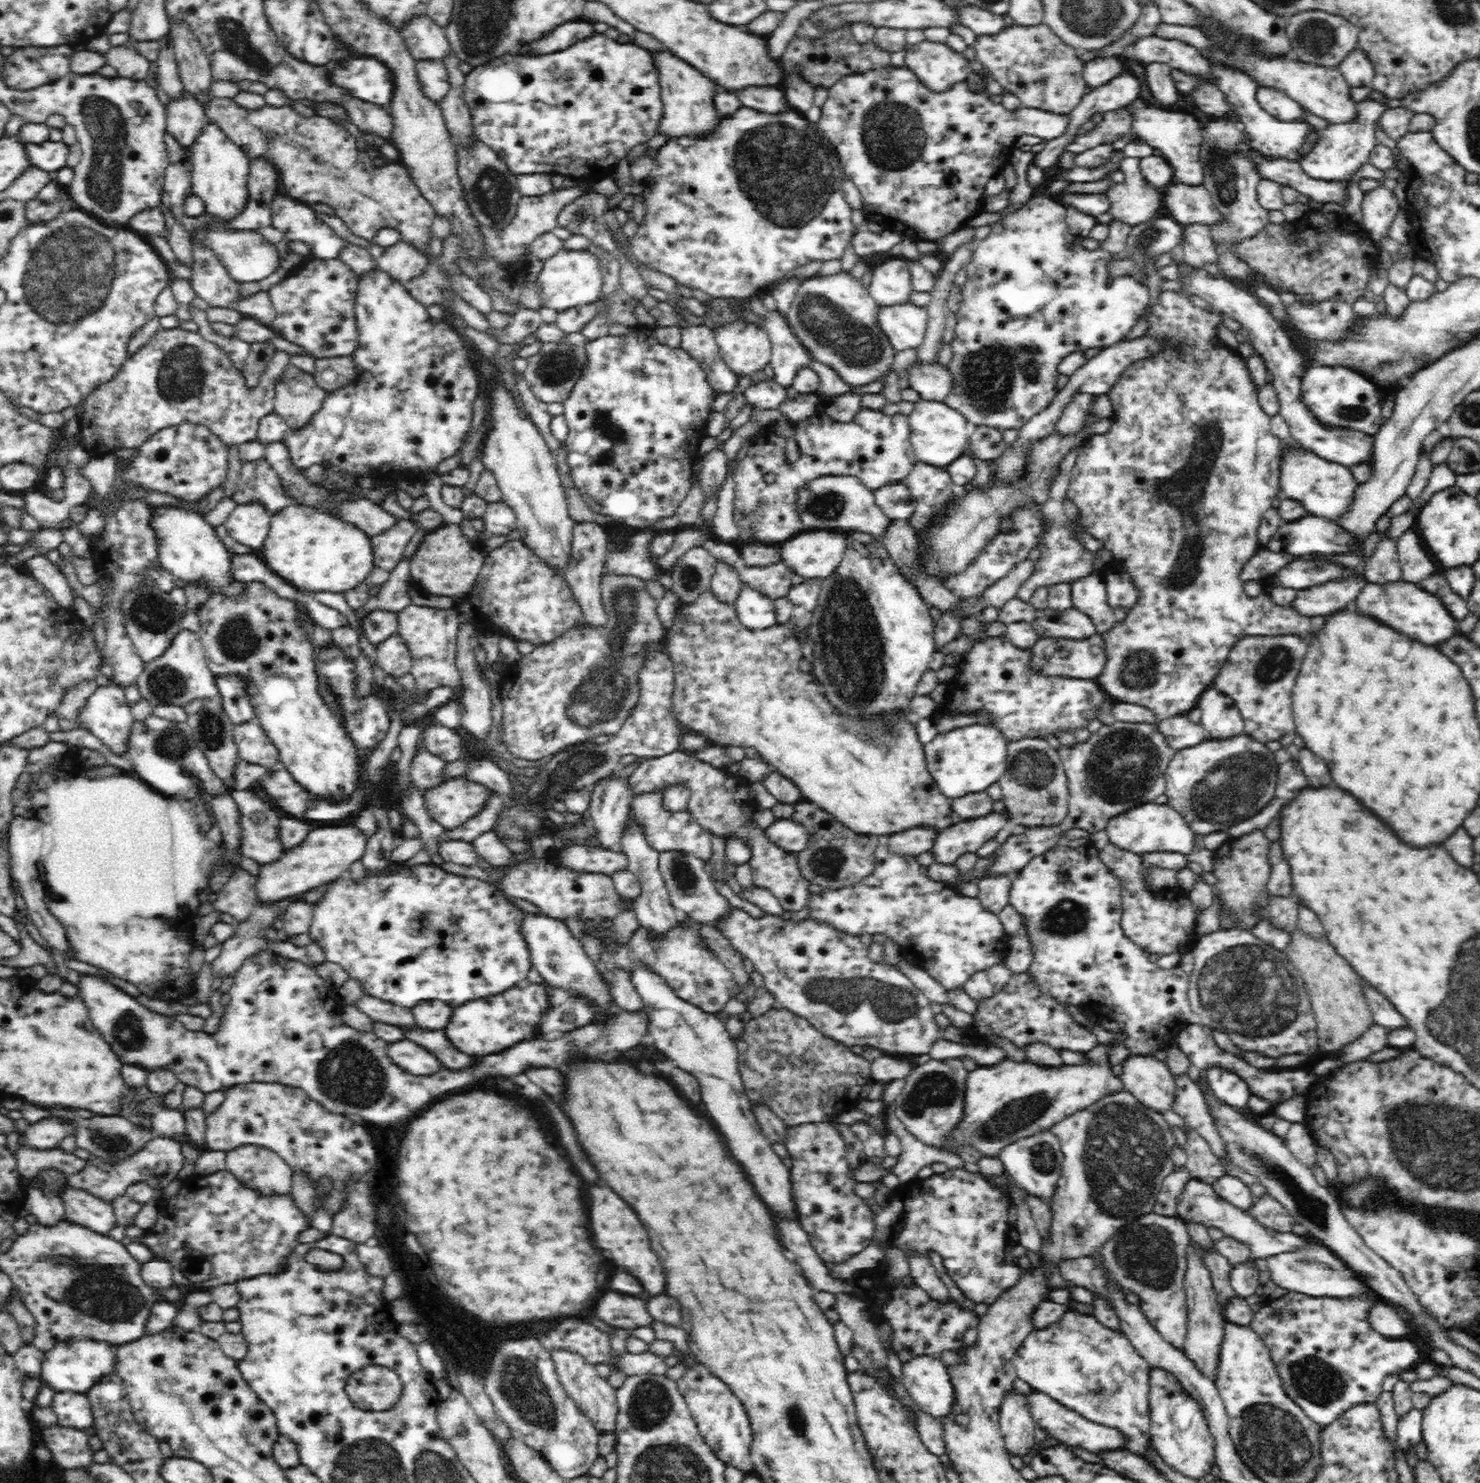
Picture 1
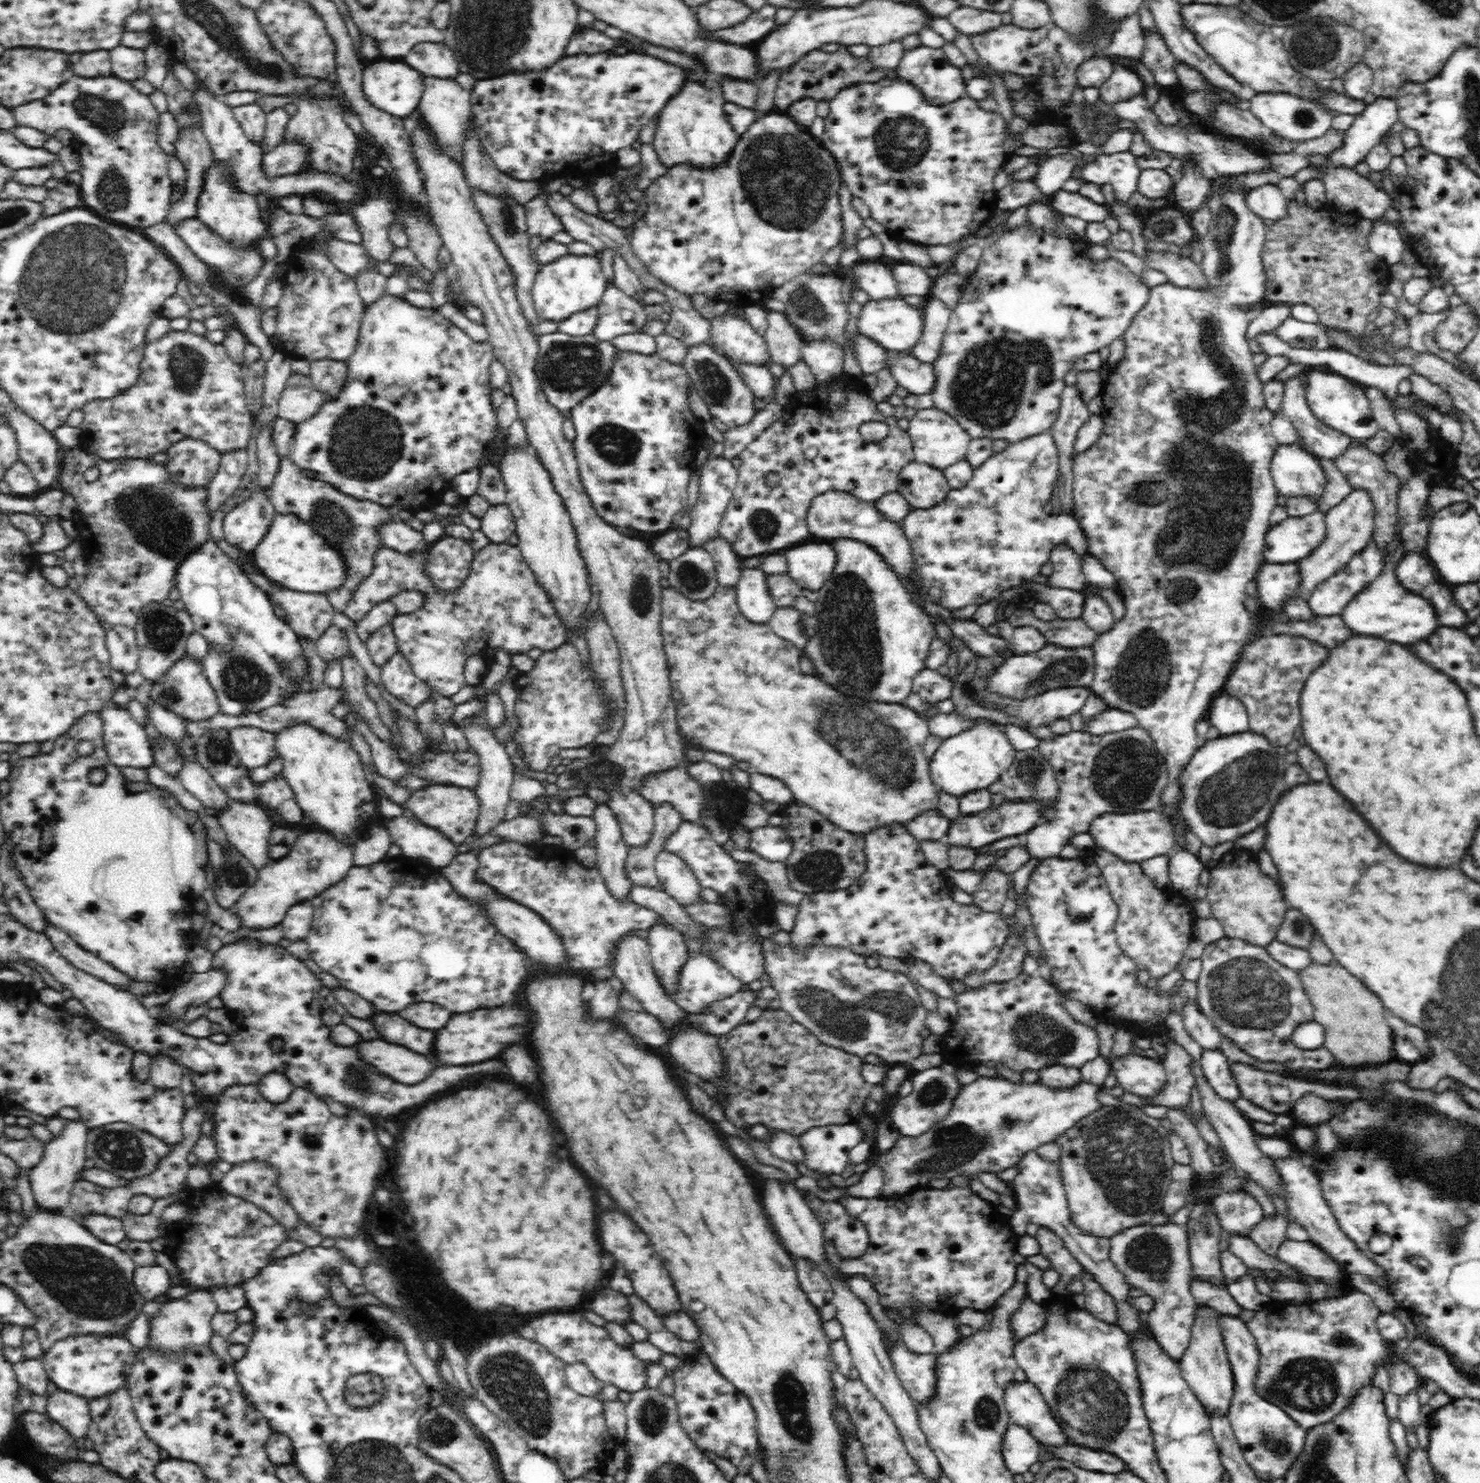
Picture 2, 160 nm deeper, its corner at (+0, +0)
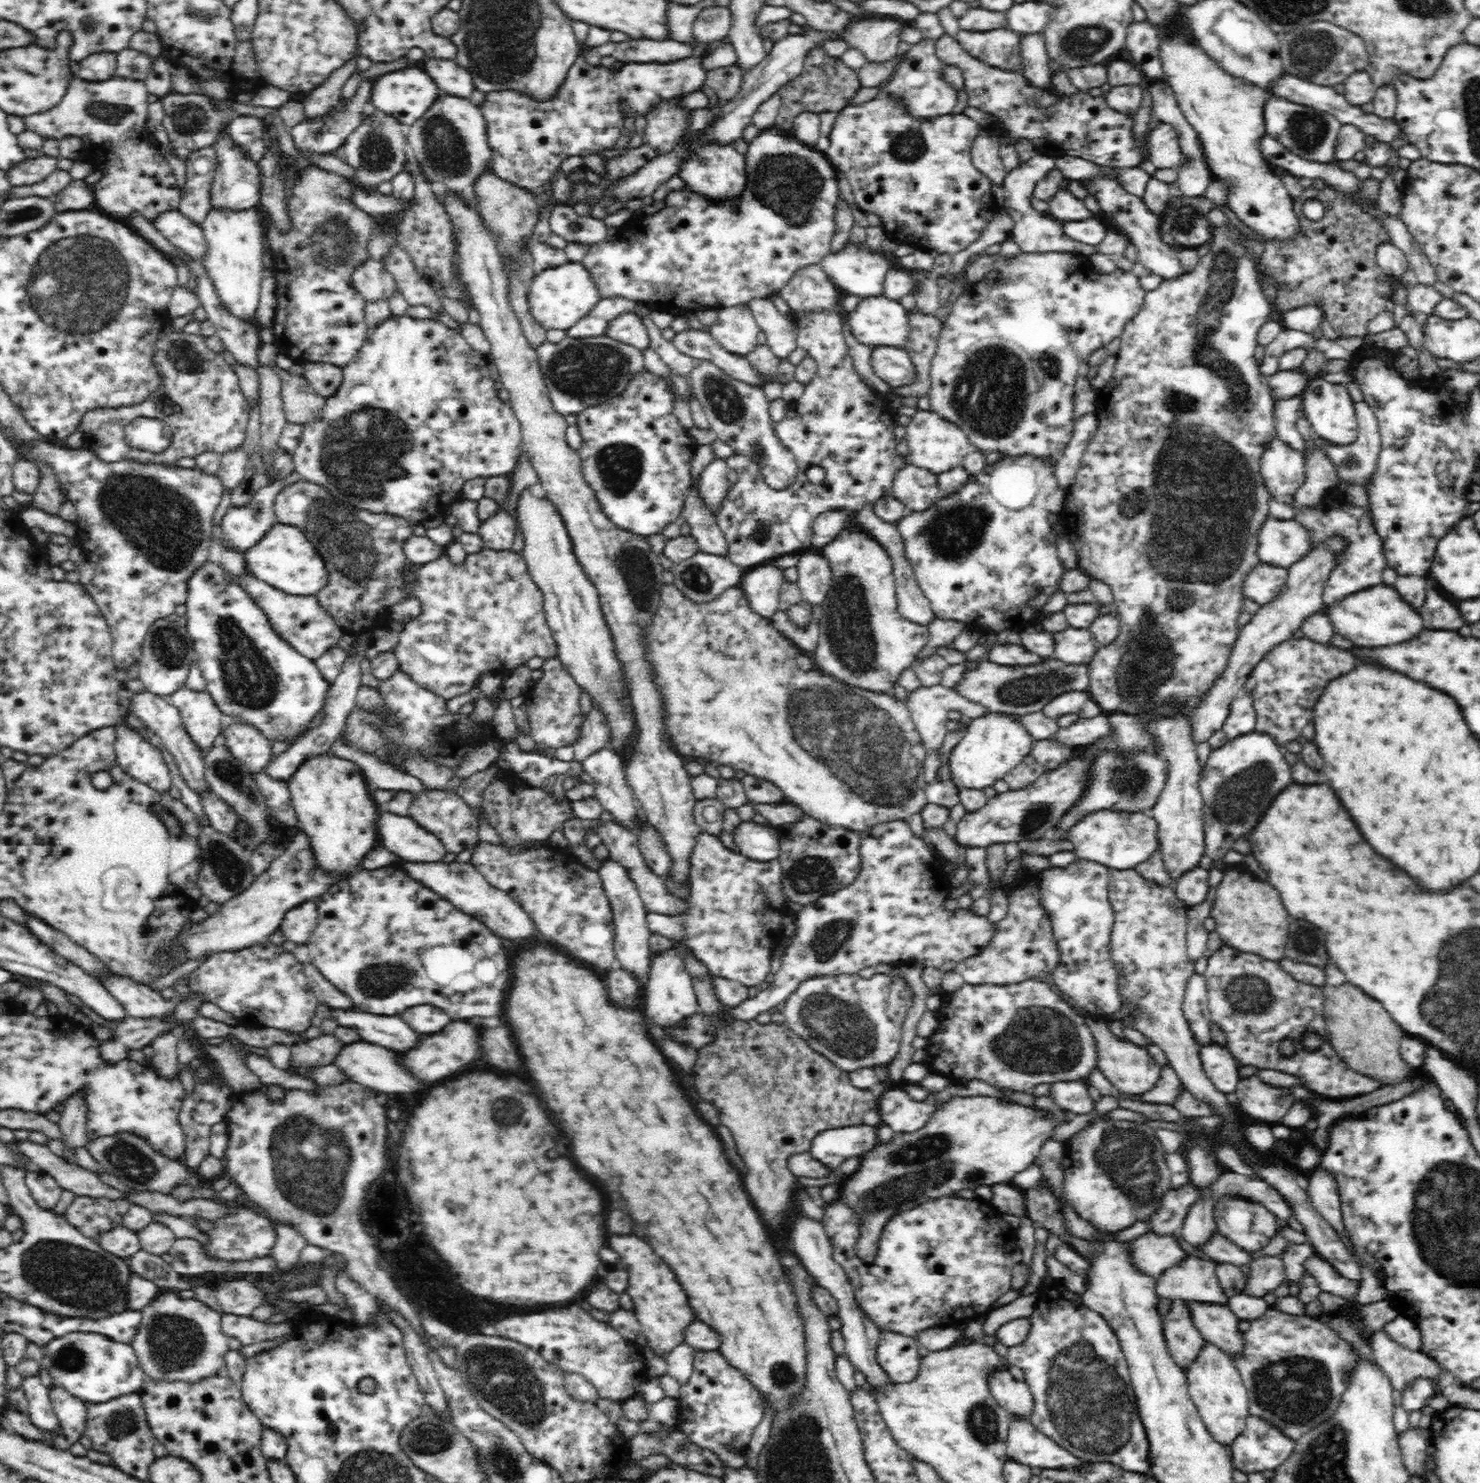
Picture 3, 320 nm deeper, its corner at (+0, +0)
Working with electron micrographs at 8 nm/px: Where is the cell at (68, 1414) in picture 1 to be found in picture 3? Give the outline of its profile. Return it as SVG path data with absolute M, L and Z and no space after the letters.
M50 1387L50 1400L59 1420L59 1432L71 1444L78 1442L86 1430L87 1403L62 1387Z

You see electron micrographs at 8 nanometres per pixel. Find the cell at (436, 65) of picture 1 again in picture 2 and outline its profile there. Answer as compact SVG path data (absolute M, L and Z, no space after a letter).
M436 76L422 77L422 98L419 102L419 111L422 117L429 122L434 131L438 133L438 141L445 147L446 153L453 155L457 161L461 162L461 140L463 132L467 127L467 122L472 116L470 107L470 94L460 87L460 84L452 78L437 78Z

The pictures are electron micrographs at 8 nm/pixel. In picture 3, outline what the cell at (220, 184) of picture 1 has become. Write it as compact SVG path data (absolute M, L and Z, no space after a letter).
M211 206L200 225L208 241L208 254L201 261L206 265L222 303L237 318L256 324L259 288L266 269L262 262L266 224L261 217L261 207L234 210Z

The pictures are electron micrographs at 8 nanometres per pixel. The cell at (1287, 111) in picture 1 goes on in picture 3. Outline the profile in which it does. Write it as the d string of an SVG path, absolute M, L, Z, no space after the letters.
M1270 94L1263 107L1263 123L1267 133L1296 154L1312 161L1334 161L1334 143L1341 122L1329 113Z

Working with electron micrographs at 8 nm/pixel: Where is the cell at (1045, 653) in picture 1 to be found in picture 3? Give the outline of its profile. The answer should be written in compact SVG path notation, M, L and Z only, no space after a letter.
M1047 656L1042 662L1029 665L1008 666L982 661L976 669L965 671L954 689L960 691L964 697L986 705L990 708L990 712L1026 714L1041 711L1055 695L1072 690L1088 691L1089 682L1088 663L1068 663L1054 656Z

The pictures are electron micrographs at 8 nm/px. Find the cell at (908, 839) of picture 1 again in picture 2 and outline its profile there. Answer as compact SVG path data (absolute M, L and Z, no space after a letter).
M937 809L926 810L914 820L905 823L904 827L914 840L922 842L922 840L943 841L950 825L950 819Z

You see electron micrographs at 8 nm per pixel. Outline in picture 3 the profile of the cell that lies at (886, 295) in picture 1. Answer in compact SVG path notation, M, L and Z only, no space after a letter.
M848 244L842 250L834 251L822 258L819 266L824 274L839 288L857 296L884 295L884 282L889 273L890 262L882 252L871 250L868 245Z

